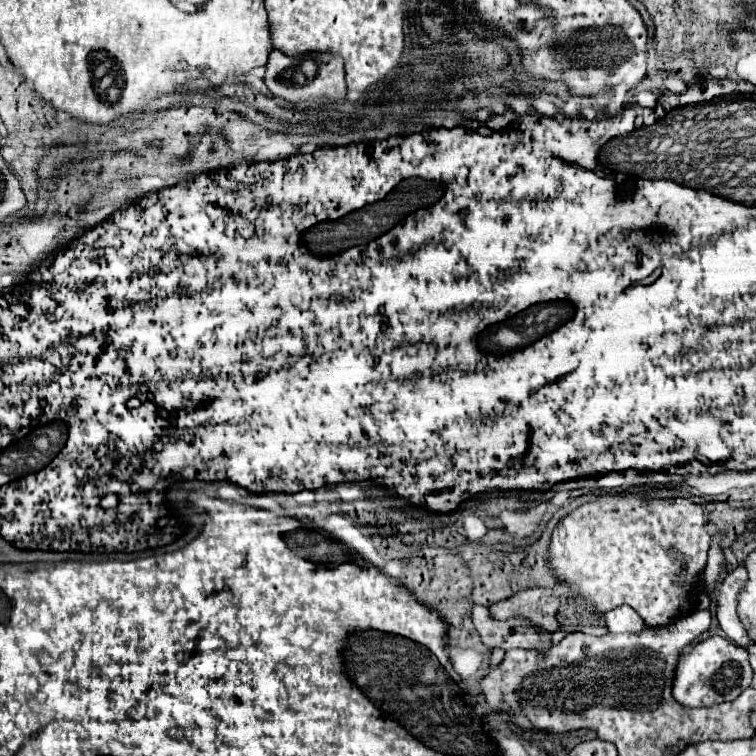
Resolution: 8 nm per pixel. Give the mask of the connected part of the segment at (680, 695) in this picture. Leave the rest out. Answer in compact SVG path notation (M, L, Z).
M712 636L702 642L698 642L692 652L682 652L678 658L674 684L672 684L672 696L678 704L700 708L700 706L714 706L720 702L730 702L740 696L742 690L750 686L752 680L752 668L748 662L746 648L738 648L736 644Z

